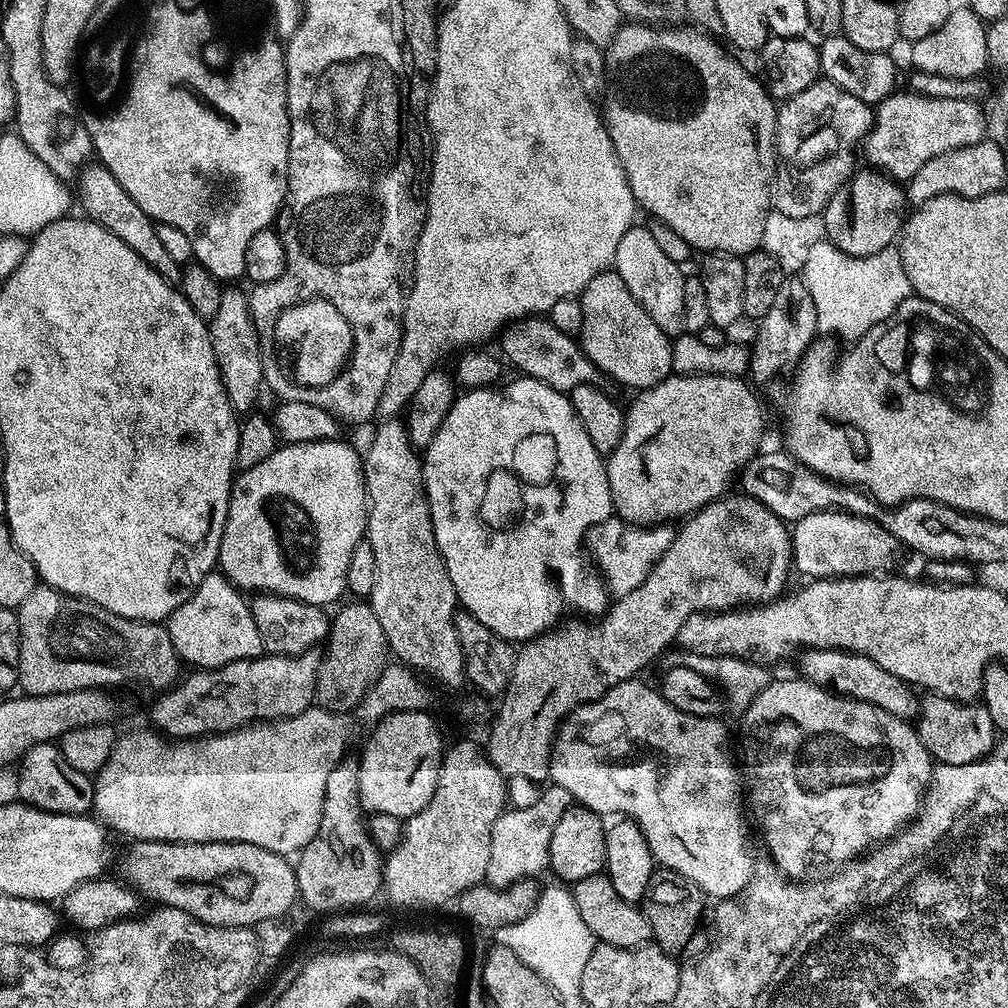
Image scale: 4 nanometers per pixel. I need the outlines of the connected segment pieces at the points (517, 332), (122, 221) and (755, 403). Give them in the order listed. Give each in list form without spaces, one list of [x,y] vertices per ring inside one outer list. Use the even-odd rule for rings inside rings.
[[[529,318],[508,325],[498,344],[504,347],[503,359],[508,359],[520,371],[517,373],[530,380],[541,380],[559,392],[570,394],[574,386],[590,384],[597,379],[596,368],[588,361],[579,343],[573,337],[562,334],[547,318]]]
[[[90,162],[83,165],[76,176],[78,182],[78,194],[76,198],[78,206],[84,210],[83,215],[94,221],[106,230],[110,230],[115,237],[126,242],[136,254],[138,254],[148,265],[159,273],[165,281],[171,284],[179,283],[181,278],[181,265],[167,253],[159,237],[155,232],[155,221],[152,221],[144,210],[127,194],[114,174],[99,162]],[[93,163],[93,164],[92,164]]]
[[[667,376],[662,382],[658,382],[653,388],[646,388],[635,393],[636,401],[627,405],[624,414],[624,429],[618,446],[607,457],[608,481],[610,482],[610,494],[615,515],[627,522],[641,526],[664,526],[668,520],[679,521],[687,518],[705,508],[707,504],[713,504],[721,499],[729,491],[732,479],[743,473],[745,466],[752,461],[752,457],[761,451],[760,439],[764,436],[764,412],[760,409],[760,400],[744,385],[745,381],[739,376]]]

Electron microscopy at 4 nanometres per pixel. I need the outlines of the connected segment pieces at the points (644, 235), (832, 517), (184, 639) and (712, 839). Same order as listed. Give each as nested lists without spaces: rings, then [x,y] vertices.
[[[633,226],[622,234],[622,242],[618,242],[618,250],[614,261],[614,271],[626,282],[626,290],[634,294],[636,301],[658,322],[658,330],[662,330],[669,338],[675,338],[684,332],[682,322],[682,290],[686,279],[681,265],[670,262],[666,254],[654,243],[651,227]]]
[[[833,510],[806,514],[806,518],[795,521],[790,532],[792,538],[792,559],[795,571],[805,572],[808,578],[839,578],[842,576],[875,576],[887,573],[896,564],[902,553],[902,545],[890,530],[880,525],[879,520],[868,520],[852,512]]]
[[[213,570],[206,578],[202,578],[194,594],[190,594],[190,598],[186,598],[186,602],[182,602],[182,606],[178,606],[178,610],[174,610],[168,617],[166,627],[170,634],[170,642],[174,642],[176,655],[185,665],[196,664],[192,666],[200,670],[219,670],[239,660],[254,660],[265,655],[262,634],[258,634],[258,626],[252,617],[249,601],[244,601],[240,596],[243,596],[241,589],[229,582],[223,572]]]
[[[633,678],[614,686],[602,698],[576,708],[568,715],[560,727],[556,729],[556,738],[552,741],[552,757],[548,763],[548,775],[551,783],[557,788],[566,790],[572,795],[573,801],[584,805],[585,808],[599,812],[604,818],[627,818],[635,820],[640,829],[646,834],[648,845],[652,851],[652,859],[660,868],[669,868],[694,882],[709,897],[723,898],[737,896],[745,886],[754,879],[752,873],[752,852],[748,849],[748,832],[744,829],[746,808],[742,803],[742,776],[738,764],[732,761],[728,753],[728,732],[724,724],[716,716],[695,716],[686,714],[670,702],[666,702],[655,687],[643,684],[643,679]]]

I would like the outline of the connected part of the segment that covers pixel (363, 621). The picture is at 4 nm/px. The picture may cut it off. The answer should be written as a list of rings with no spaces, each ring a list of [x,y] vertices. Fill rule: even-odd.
[[[352,603],[356,604],[348,604],[345,608],[337,607],[335,609],[335,611],[337,610],[336,617],[334,615],[331,617],[328,639],[322,652],[320,669],[316,679],[315,703],[333,714],[345,714],[344,712],[350,711],[351,708],[358,707],[363,702],[364,695],[379,682],[380,675],[384,672],[384,667],[387,666],[388,660],[390,661],[388,639],[382,630],[382,625],[379,624],[378,618],[374,614],[371,603]]]

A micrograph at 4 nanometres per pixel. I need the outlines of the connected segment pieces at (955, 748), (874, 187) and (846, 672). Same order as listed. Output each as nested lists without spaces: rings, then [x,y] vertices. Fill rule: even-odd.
[[[937,694],[929,695],[927,698],[929,700],[924,704],[924,717],[921,718],[920,724],[918,723],[918,731],[920,741],[926,746],[933,761],[960,766],[980,760],[992,751],[994,725],[984,706],[978,706],[971,712],[970,709],[964,708],[968,706],[952,698]],[[971,716],[972,720],[968,720]]]
[[[857,171],[846,191],[841,190],[832,196],[822,213],[823,235],[836,244],[838,250],[851,256],[869,256],[878,254],[878,250],[883,248],[893,247],[906,219],[905,189],[883,171],[868,171],[872,172]]]
[[[809,648],[801,651],[799,656],[799,675],[819,688],[827,688],[850,700],[870,702],[878,706],[878,710],[886,710],[886,714],[894,714],[903,720],[911,717],[913,689],[902,678],[890,674],[890,670],[882,670],[878,662],[860,656],[857,652],[841,652],[838,648]]]

